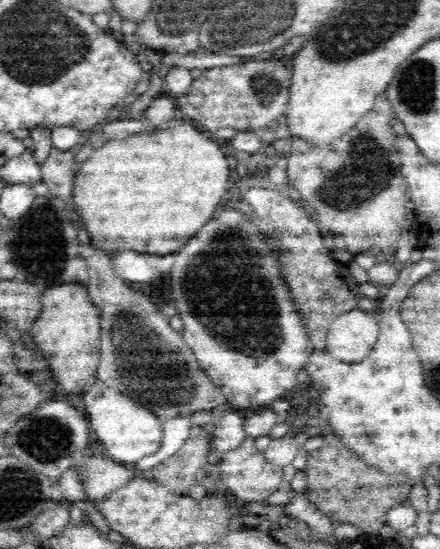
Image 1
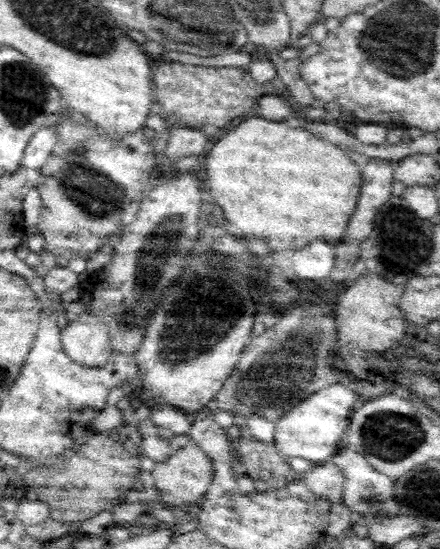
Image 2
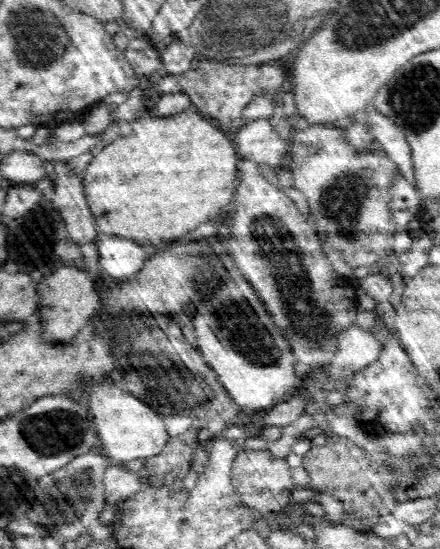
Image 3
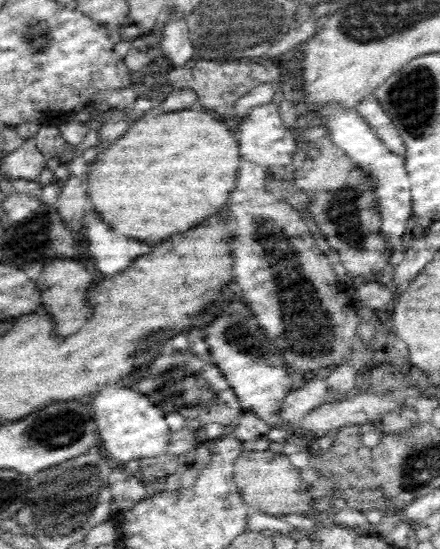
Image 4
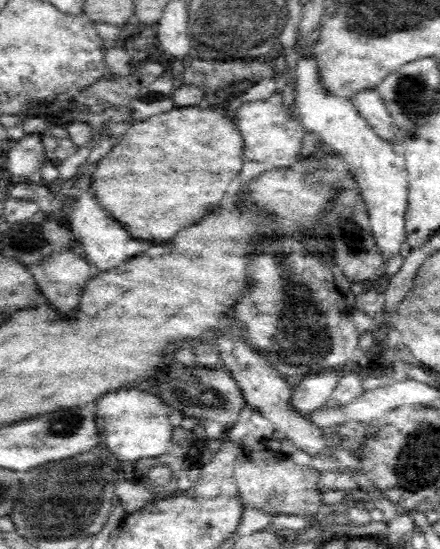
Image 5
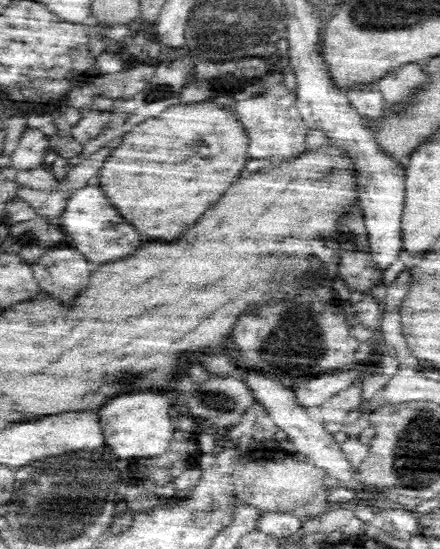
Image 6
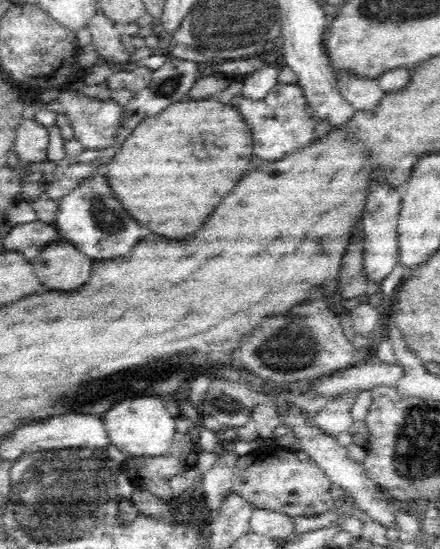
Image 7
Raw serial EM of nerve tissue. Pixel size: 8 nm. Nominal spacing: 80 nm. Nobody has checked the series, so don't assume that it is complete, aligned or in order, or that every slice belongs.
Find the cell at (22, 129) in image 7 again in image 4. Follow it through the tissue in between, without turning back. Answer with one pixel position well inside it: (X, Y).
(27, 163)

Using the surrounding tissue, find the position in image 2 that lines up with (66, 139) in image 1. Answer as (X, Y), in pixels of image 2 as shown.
(373, 139)

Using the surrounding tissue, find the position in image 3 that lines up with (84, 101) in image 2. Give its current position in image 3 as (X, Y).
(355, 101)

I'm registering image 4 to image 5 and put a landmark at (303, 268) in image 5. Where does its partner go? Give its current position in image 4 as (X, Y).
(303, 268)

